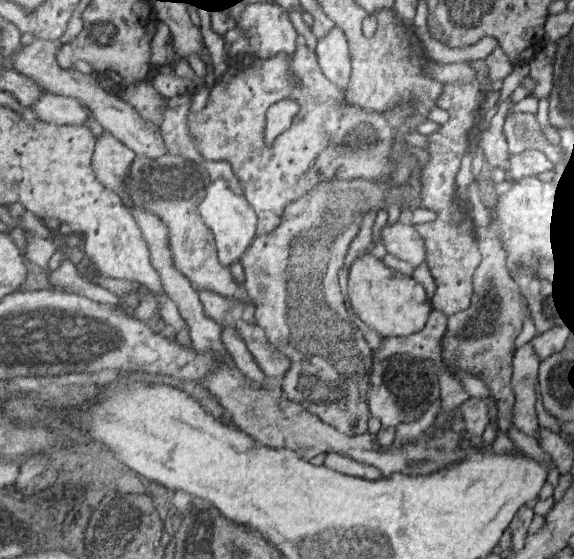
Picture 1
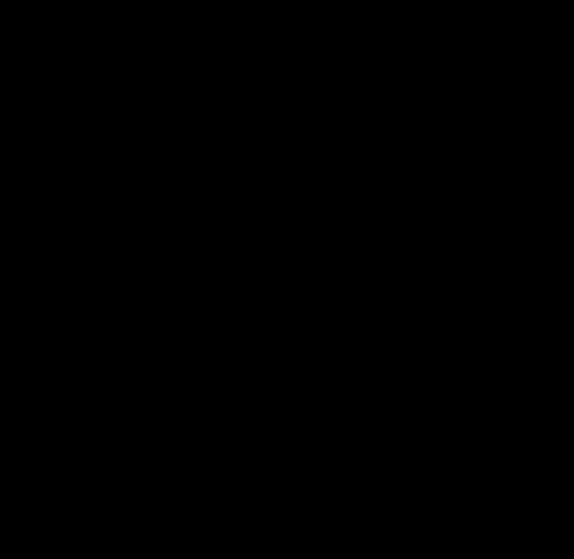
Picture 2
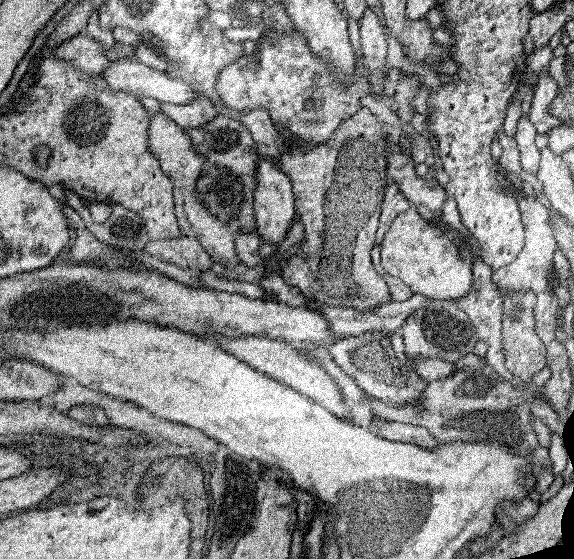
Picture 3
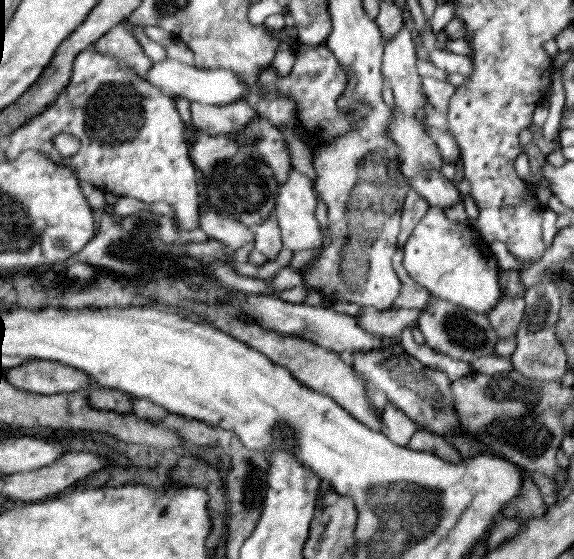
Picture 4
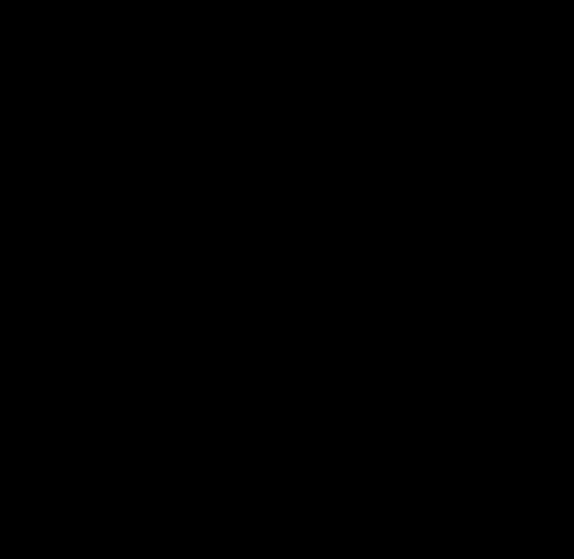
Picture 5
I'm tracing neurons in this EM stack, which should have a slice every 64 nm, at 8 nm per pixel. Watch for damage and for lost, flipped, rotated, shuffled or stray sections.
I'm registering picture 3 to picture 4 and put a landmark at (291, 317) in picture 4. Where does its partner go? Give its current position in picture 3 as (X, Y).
(271, 318)

